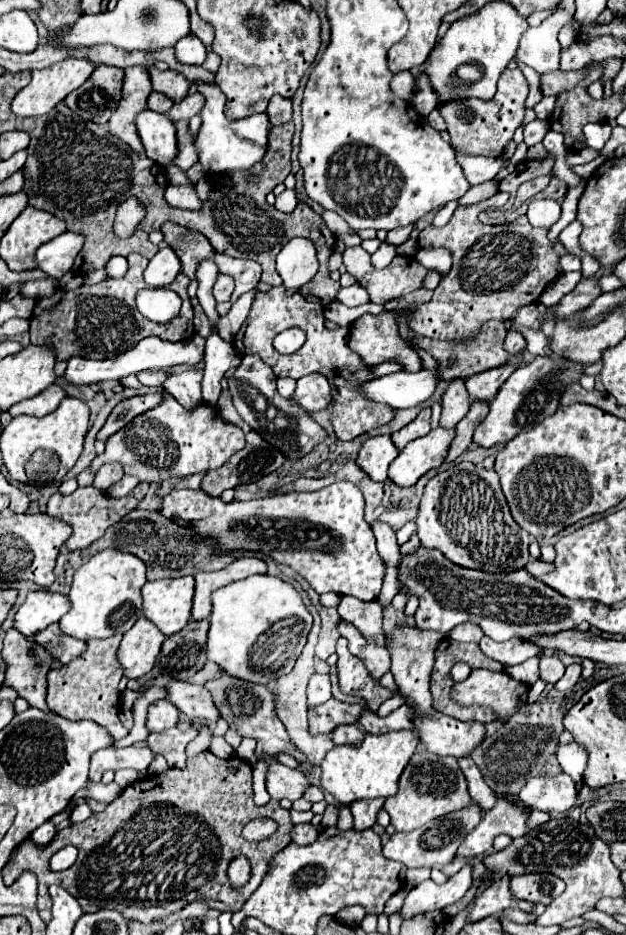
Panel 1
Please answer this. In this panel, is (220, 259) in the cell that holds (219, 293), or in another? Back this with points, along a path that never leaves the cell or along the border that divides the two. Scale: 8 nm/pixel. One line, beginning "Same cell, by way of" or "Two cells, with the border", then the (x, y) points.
Two cells, with the border (219, 273), (226, 274), (229, 275), (231, 278), (234, 278), (235, 289), (232, 293), (230, 301)

